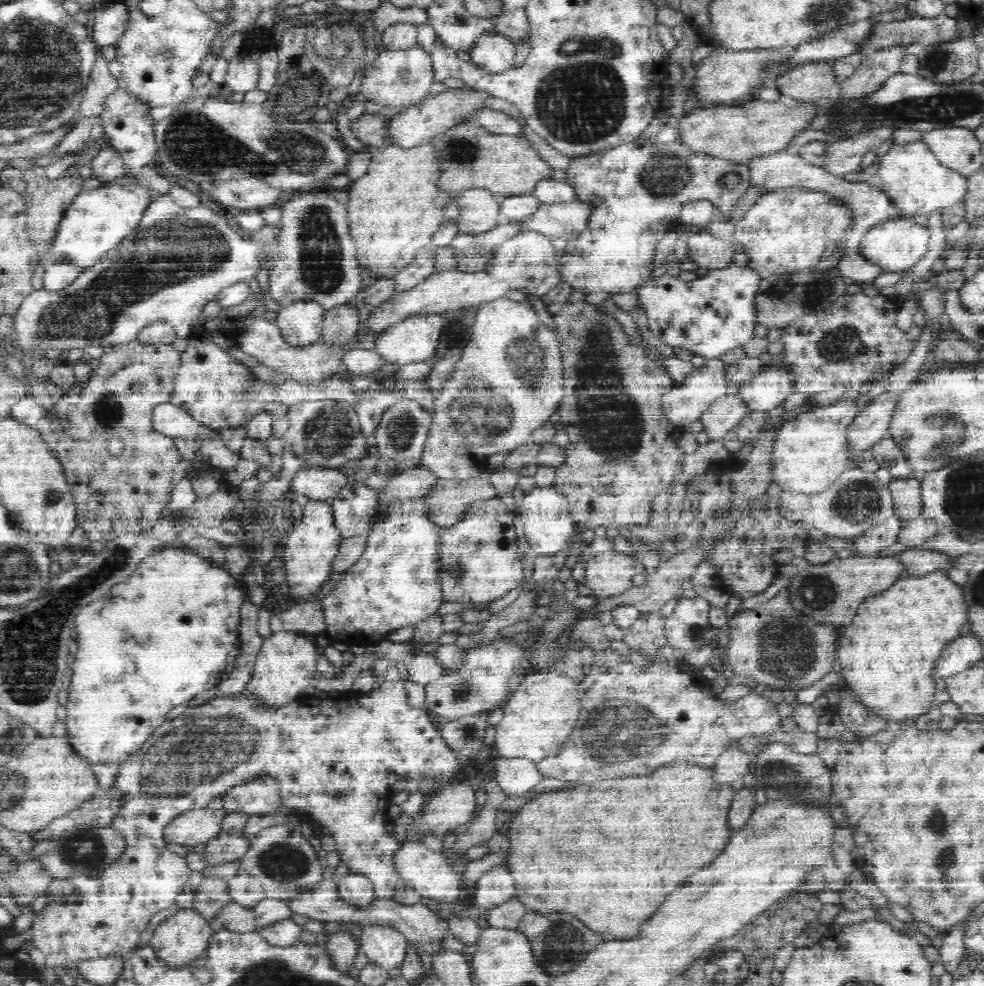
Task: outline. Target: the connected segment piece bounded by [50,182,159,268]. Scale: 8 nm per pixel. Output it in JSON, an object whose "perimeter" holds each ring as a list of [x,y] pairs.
{"perimeter":[[[103,182],[98,188],[81,191],[64,213],[50,258],[65,254],[71,258],[71,262],[84,268],[96,264],[103,253],[115,248],[134,232],[156,196],[159,194],[138,182],[124,186]]]}

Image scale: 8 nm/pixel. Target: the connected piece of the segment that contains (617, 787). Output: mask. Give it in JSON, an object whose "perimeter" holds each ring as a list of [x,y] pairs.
{"perimeter":[[[674,760],[664,768],[656,768],[648,776],[606,780],[600,788],[592,784],[586,790],[586,784],[582,784],[570,790],[544,792],[524,804],[510,824],[508,868],[516,878],[516,896],[530,910],[560,910],[576,914],[588,924],[588,928],[606,936],[606,940],[636,936],[640,924],[652,918],[668,894],[684,884],[702,864],[716,860],[730,842],[732,832],[726,824],[726,810],[730,812],[734,800],[730,782],[716,782],[713,767],[684,760]]]}

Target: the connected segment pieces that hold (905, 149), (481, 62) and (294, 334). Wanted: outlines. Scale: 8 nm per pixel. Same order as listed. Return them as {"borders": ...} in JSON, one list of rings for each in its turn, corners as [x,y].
{"borders":[[[[923,138],[916,142],[892,145],[881,156],[877,173],[876,180],[882,185],[883,191],[908,212],[930,212],[934,208],[953,206],[964,200],[968,190],[968,176],[940,162]]],[[[484,34],[470,50],[472,62],[488,72],[502,72],[514,64],[515,41],[504,34]]],[[[296,299],[281,307],[276,322],[292,343],[316,342],[321,340],[325,312],[315,299]]]]}

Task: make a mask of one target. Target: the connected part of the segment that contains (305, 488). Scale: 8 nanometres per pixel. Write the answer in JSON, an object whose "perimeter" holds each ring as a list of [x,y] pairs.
{"perimeter":[[[322,467],[300,468],[291,478],[290,488],[300,494],[310,496],[312,501],[323,500],[339,495],[340,490],[346,489],[350,482],[358,480],[355,475],[348,475],[340,469],[323,469]]]}

